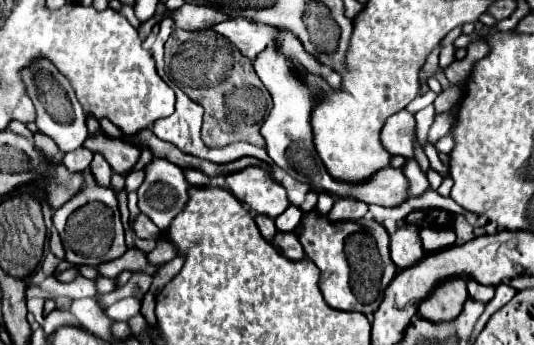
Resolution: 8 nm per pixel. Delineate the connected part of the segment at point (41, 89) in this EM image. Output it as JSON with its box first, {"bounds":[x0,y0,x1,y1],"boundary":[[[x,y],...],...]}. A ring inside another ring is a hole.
{"bounds":[19,57,89,153],"boundary":[[[39,57],[39,59],[31,61],[29,67],[23,67],[23,71],[19,75],[21,75],[27,95],[31,97],[35,111],[37,111],[35,125],[39,127],[41,133],[49,135],[63,153],[69,153],[69,151],[83,147],[85,139],[89,137],[89,129],[85,125],[85,115],[81,111],[81,103],[77,101],[69,79],[65,75],[59,75],[57,71],[59,69],[49,59]]]}

